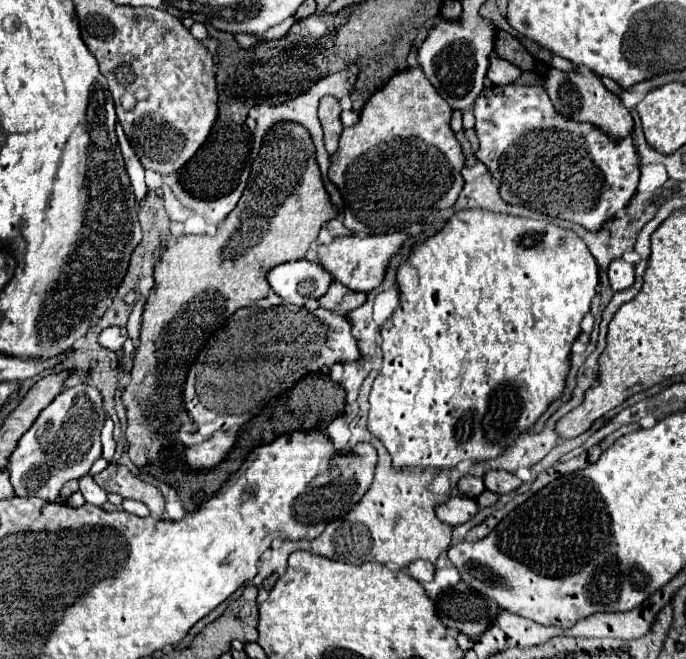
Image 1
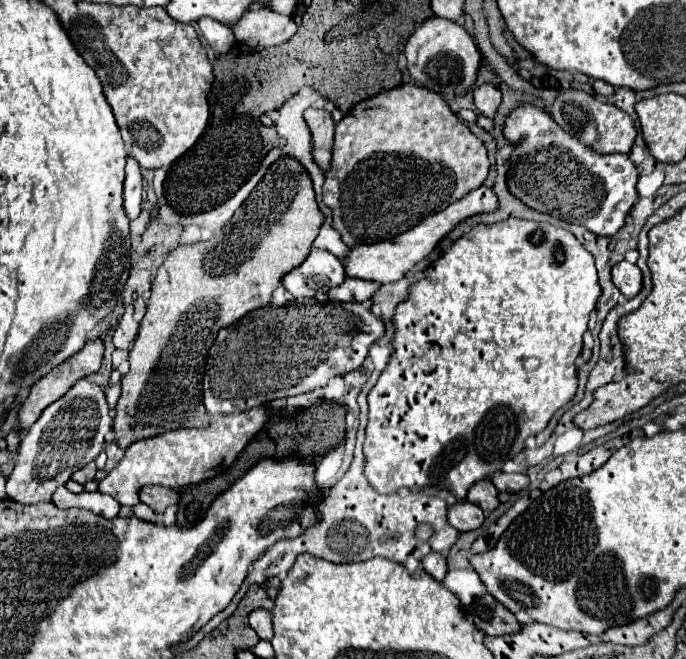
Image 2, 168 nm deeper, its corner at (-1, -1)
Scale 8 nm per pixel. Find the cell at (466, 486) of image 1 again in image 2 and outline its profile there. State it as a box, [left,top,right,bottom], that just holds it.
[466,479,500,513]

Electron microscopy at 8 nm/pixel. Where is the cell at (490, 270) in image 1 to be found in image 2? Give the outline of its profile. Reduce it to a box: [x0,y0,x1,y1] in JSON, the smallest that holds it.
[364,219,602,501]

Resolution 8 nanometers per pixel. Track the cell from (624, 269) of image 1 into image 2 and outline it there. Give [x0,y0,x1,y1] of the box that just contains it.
[612,261,642,299]

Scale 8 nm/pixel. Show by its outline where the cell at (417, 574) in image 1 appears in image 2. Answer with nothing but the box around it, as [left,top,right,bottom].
[422,553,448,581]

